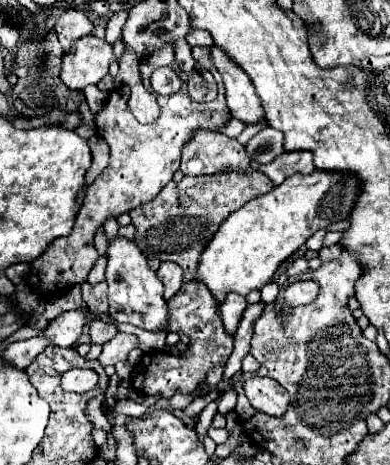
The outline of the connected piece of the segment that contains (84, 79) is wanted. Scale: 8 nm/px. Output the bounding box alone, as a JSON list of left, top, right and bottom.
[60,35,114,91]

